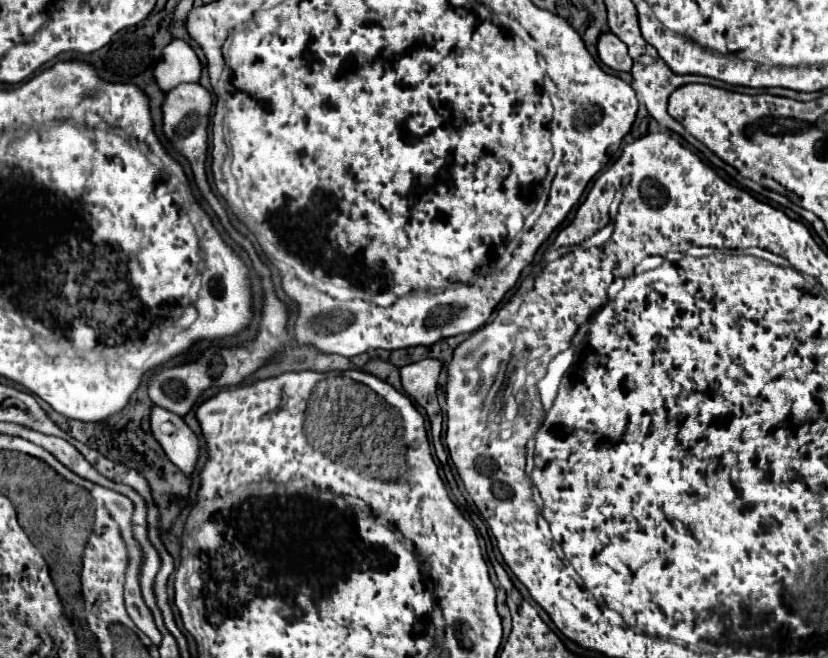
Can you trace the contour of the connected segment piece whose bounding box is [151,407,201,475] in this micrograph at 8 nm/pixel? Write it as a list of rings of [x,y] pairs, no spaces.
[[[153,407],[151,431],[155,433],[155,439],[165,449],[167,457],[185,475],[193,475],[201,453],[201,443],[199,437],[189,429],[189,425],[179,415],[163,407]]]

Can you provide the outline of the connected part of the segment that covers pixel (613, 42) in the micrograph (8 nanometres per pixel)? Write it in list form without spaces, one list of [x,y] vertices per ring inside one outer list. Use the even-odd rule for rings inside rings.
[[[613,33],[601,35],[597,49],[599,49],[599,59],[613,71],[631,71],[633,61],[627,53],[627,45],[619,41],[619,37],[615,37]]]

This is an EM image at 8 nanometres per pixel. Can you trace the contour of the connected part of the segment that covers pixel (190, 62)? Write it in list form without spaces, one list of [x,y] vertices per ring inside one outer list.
[[[173,39],[163,49],[163,59],[155,67],[155,79],[163,91],[175,89],[181,83],[195,83],[201,79],[203,65],[187,41]]]

